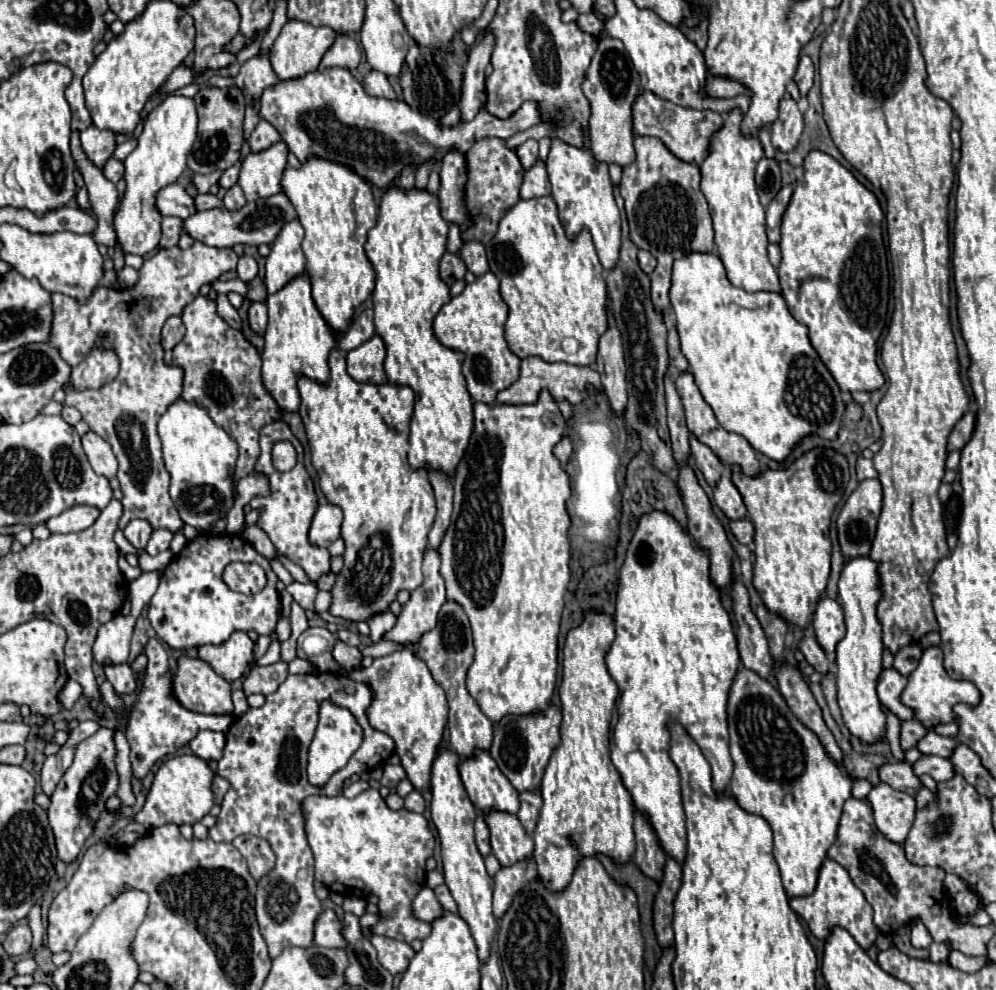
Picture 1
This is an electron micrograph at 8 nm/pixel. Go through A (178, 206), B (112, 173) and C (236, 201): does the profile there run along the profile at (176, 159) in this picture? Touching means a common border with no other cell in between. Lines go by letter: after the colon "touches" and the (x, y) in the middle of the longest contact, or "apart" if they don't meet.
A: touches (158, 193)
B: touches (124, 168)
C: apart

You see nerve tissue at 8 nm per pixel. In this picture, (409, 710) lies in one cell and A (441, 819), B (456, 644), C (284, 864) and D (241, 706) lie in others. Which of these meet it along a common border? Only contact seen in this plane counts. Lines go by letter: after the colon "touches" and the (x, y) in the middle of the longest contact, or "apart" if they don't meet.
A: touches (431, 767)
B: touches (435, 681)
C: touches (378, 729)
D: apart

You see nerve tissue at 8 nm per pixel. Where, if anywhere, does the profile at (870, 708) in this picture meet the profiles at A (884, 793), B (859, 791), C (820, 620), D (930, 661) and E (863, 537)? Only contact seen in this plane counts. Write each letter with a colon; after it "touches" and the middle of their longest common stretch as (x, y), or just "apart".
A: apart
B: apart
C: touches (844, 625)
D: apart
E: touches (857, 556)

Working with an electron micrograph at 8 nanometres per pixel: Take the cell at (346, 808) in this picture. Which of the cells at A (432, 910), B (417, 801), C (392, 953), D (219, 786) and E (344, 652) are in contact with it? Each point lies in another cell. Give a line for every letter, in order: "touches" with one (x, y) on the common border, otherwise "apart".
A: touches (412, 909)
B: touches (412, 810)
C: touches (390, 937)
D: apart
E: apart

